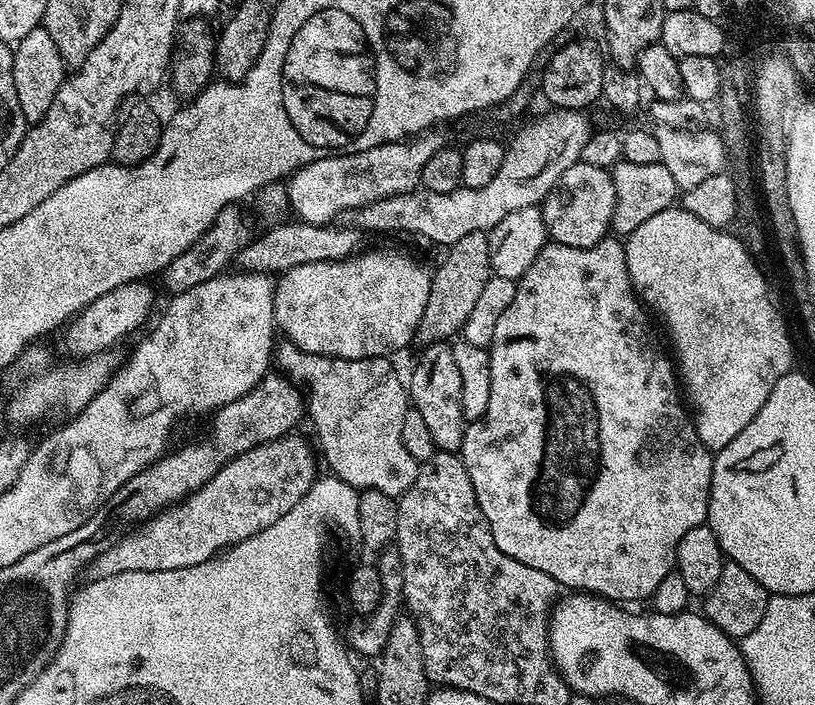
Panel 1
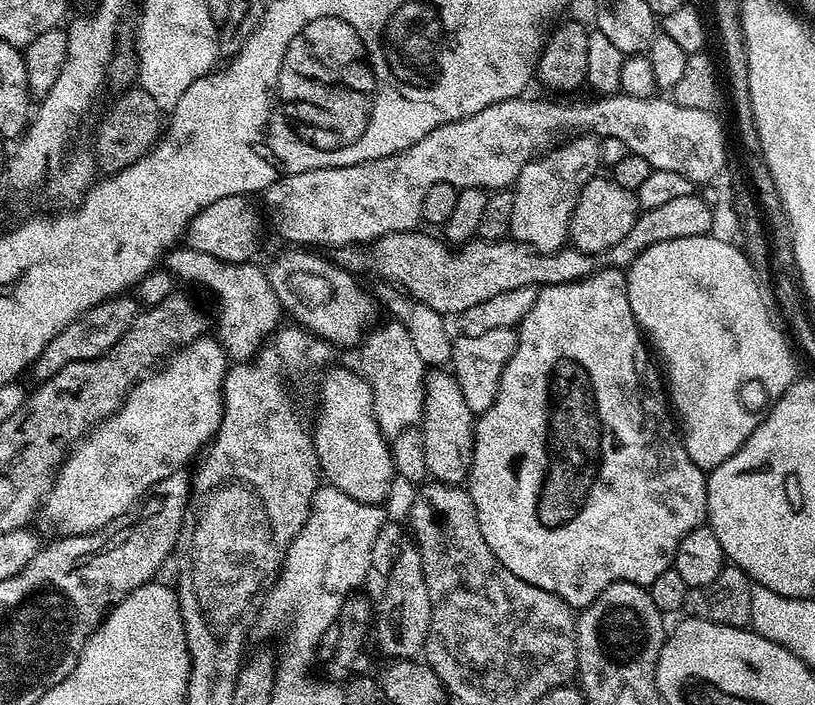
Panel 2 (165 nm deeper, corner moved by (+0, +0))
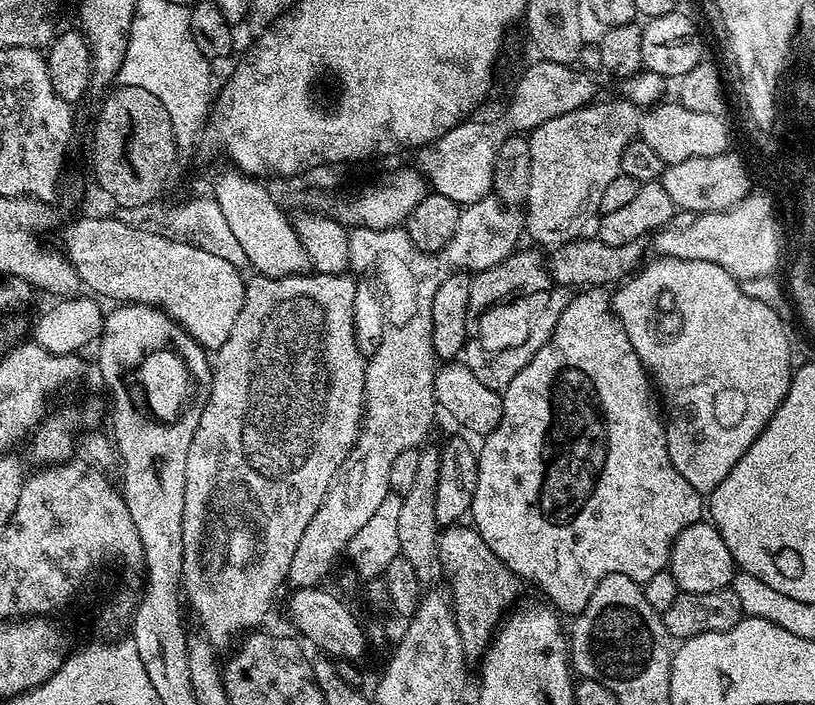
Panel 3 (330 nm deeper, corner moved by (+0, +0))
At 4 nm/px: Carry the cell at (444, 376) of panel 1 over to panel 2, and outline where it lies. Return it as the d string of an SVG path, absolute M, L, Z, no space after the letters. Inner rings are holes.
M433 367L424 377L424 414L422 427L426 438L426 466L429 477L442 484L463 485L472 465L476 420L462 398L455 376L443 367Z

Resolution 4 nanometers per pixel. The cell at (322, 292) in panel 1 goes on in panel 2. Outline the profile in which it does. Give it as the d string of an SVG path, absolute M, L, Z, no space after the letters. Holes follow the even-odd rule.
M288 250L292 252L284 252L276 260L276 269L267 273L269 281L275 290L275 296L280 302L281 309L295 319L297 325L314 333L321 340L327 341L329 344L339 346L355 347L365 335L365 328L374 314L376 309L375 299L368 293L356 285L357 280L353 273L339 268L333 264L331 259L315 256L312 250Z

